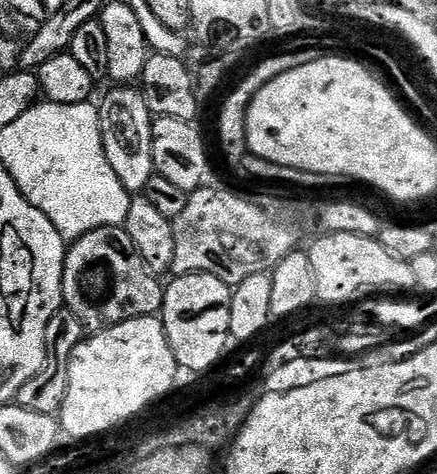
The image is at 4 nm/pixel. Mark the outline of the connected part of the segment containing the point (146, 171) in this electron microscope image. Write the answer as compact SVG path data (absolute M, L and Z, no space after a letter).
M114 87L114 90L100 101L102 114L102 138L104 151L108 155L108 163L112 163L112 171L116 171L116 179L124 183L127 193L131 195L145 194L148 179L156 176L152 159L152 127L154 122L150 108L141 92L134 87Z

